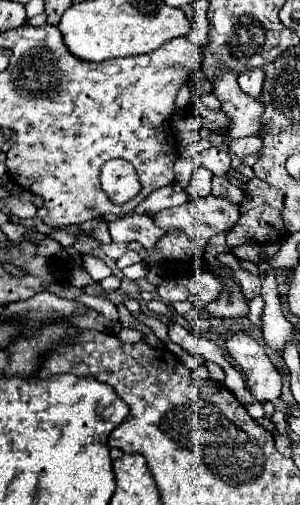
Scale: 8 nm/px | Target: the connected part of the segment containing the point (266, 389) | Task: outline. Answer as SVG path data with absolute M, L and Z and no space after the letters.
M238 331L226 339L226 347L230 357L246 375L248 389L260 403L280 397L282 377L272 365L264 347L252 335L248 335L246 331Z

